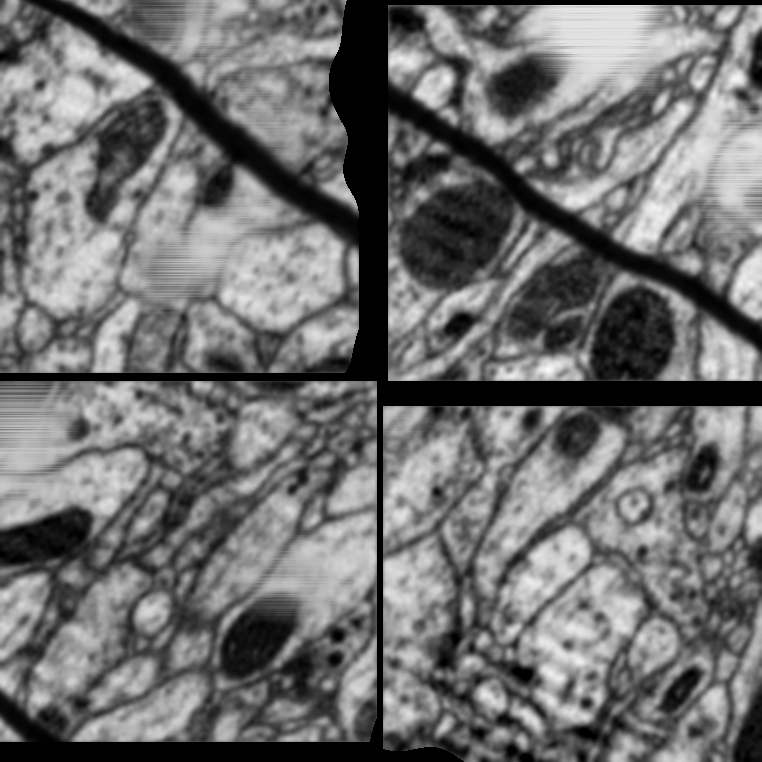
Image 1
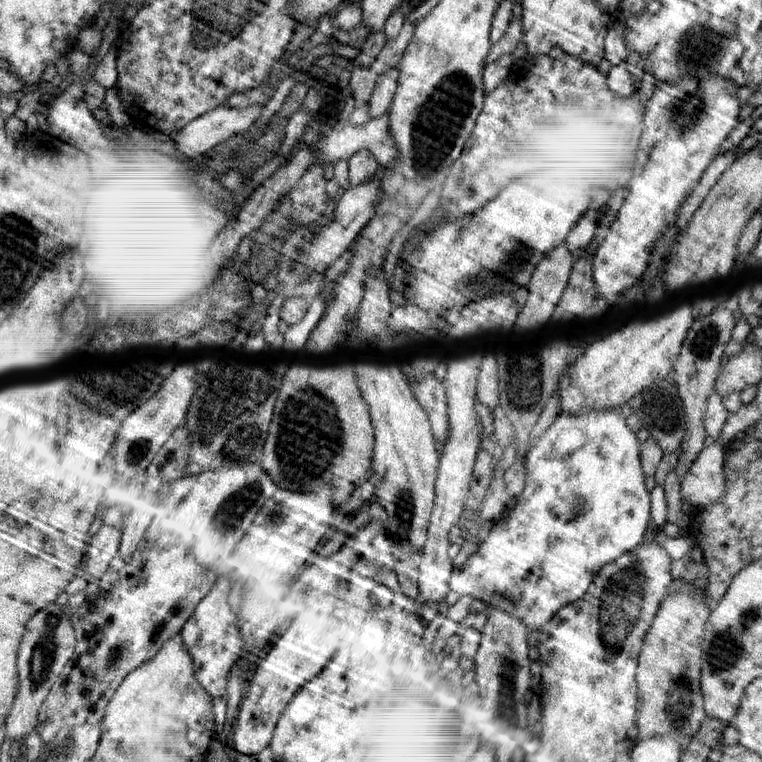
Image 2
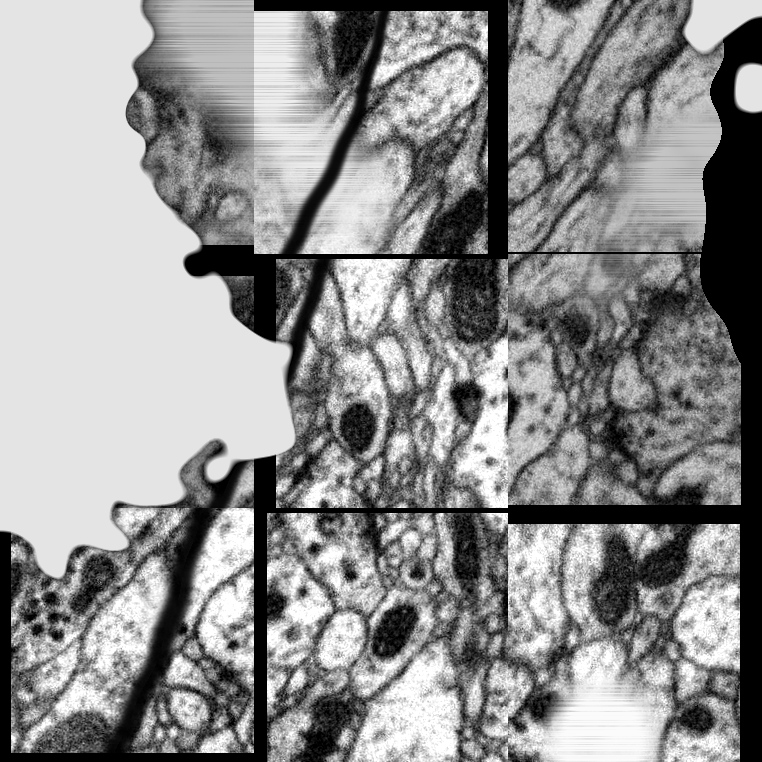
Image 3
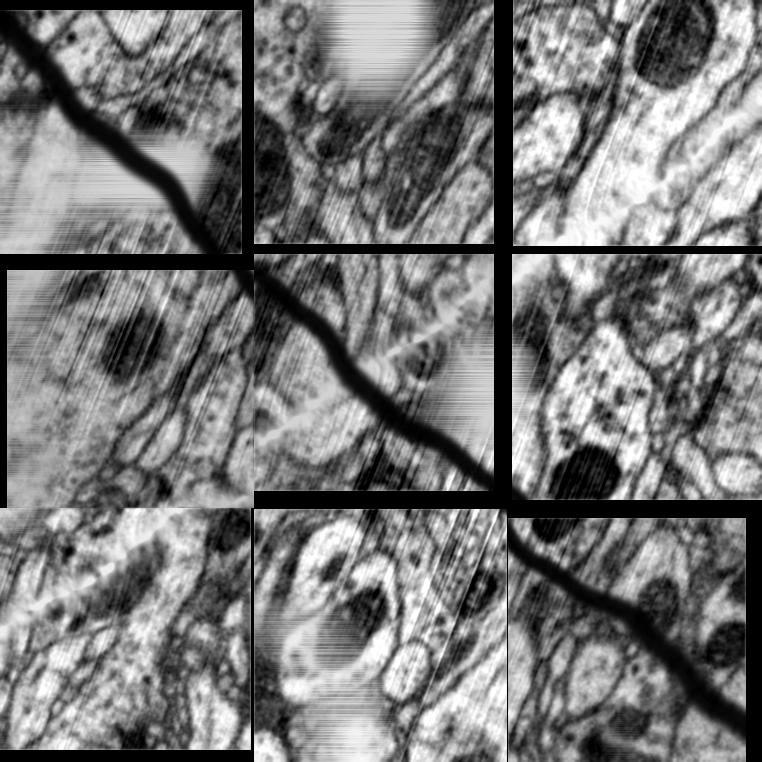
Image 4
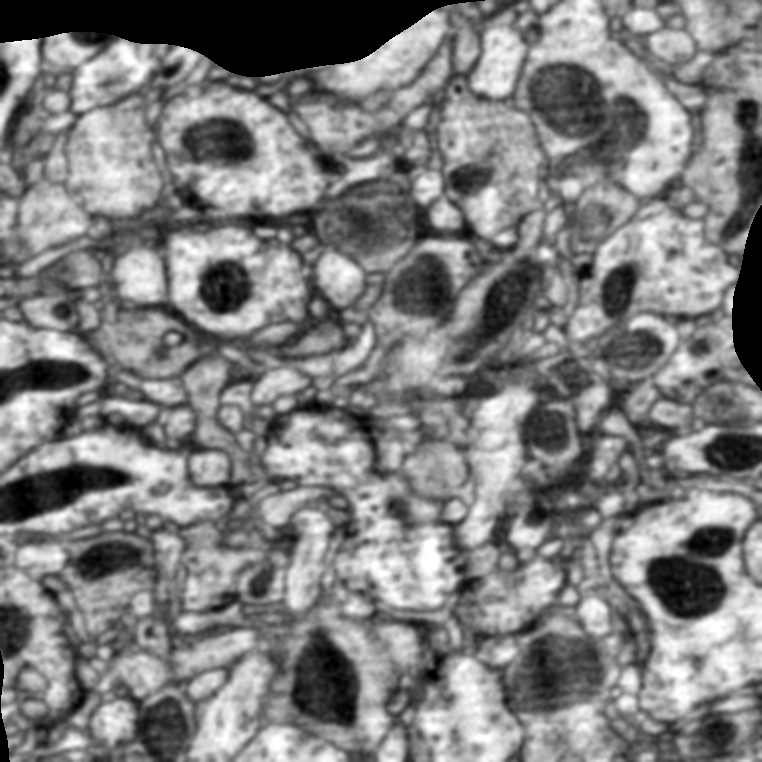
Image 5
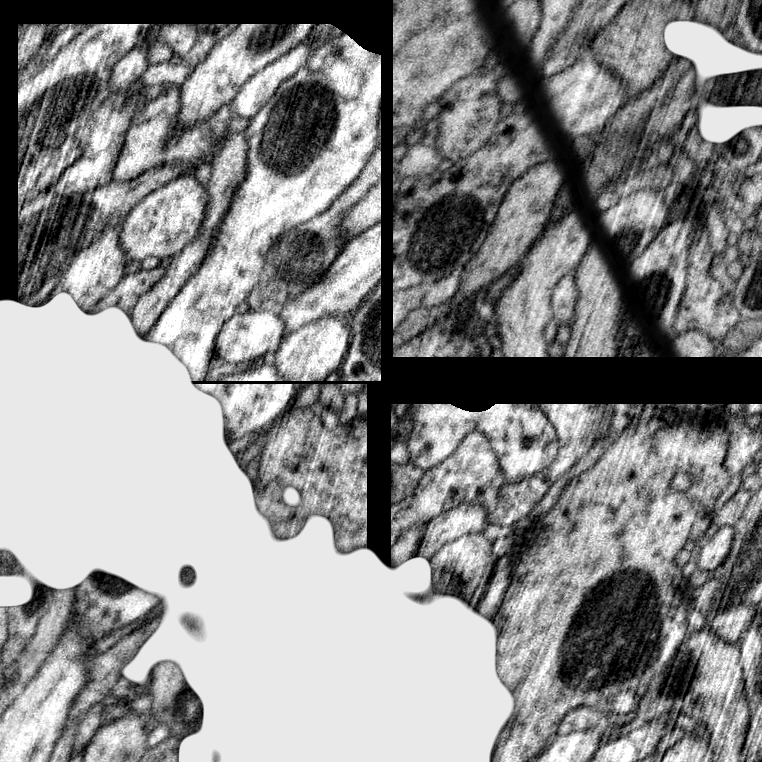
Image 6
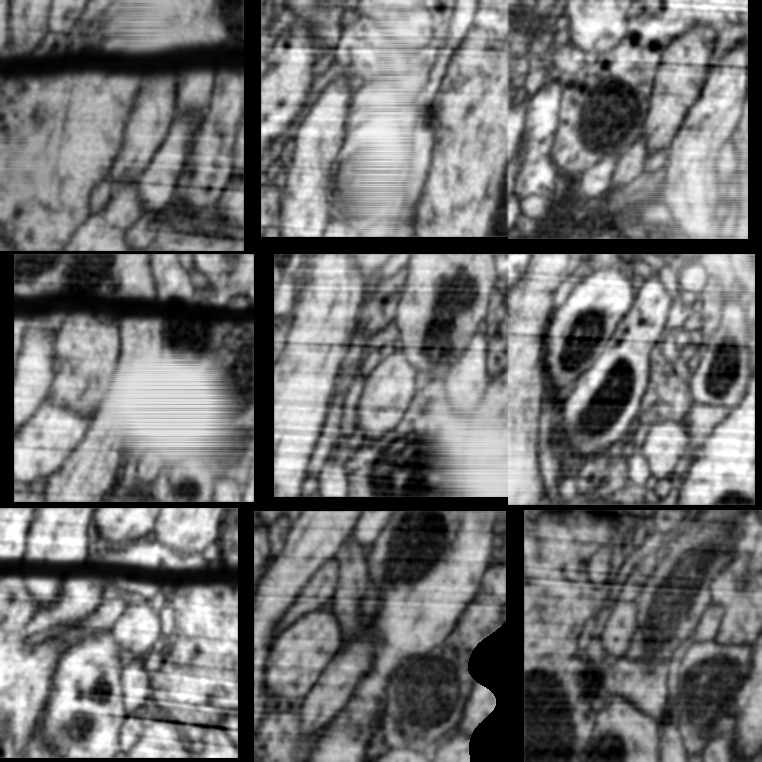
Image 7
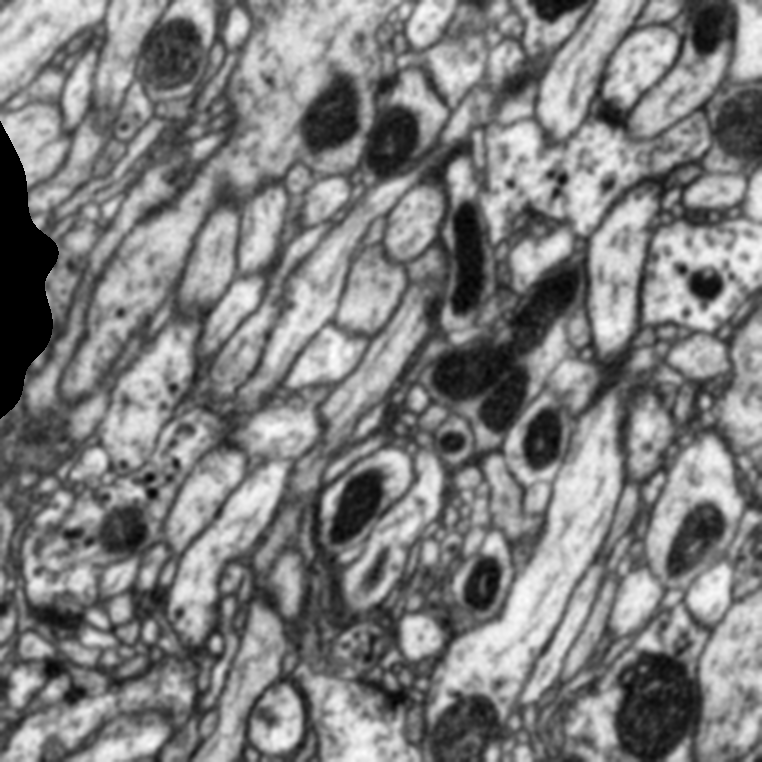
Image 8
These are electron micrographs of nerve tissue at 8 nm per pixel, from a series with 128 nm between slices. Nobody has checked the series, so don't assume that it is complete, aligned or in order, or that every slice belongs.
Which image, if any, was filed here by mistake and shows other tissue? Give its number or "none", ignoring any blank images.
5

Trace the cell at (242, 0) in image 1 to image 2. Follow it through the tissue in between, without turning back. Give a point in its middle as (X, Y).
(747, 368)

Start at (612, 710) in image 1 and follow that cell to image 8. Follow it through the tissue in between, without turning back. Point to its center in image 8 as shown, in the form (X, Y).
(418, 636)

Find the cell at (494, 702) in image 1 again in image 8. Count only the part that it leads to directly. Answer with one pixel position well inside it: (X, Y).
(278, 725)

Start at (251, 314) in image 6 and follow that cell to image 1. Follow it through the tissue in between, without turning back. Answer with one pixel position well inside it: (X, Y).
(156, 611)

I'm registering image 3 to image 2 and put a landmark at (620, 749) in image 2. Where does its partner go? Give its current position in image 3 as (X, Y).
(556, 668)

